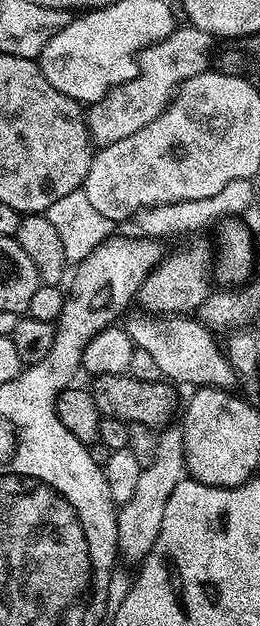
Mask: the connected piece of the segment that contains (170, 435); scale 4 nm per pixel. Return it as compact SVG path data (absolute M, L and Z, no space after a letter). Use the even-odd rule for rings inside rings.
M167 425L157 432L157 436L156 461L142 469L132 499L117 508L118 553L123 560L127 559L127 564L141 564L152 545L156 545L156 537L160 537L160 524L164 521L164 508L168 506L168 497L172 497L172 489L176 489L176 485L180 485L180 481L188 475L181 426Z

